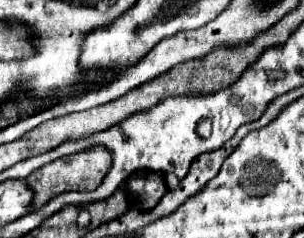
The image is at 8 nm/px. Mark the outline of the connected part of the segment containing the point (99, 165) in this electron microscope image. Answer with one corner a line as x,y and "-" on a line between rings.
95,145
95,149
87,149
87,151
81,151
75,155
67,155
63,159
57,159
53,163
37,169
25,181
35,191
35,199
33,199
35,205
41,207
51,197
65,193
65,191
93,191
93,189
97,189
109,169
111,169
111,153
107,153
107,149
103,149
103,145

